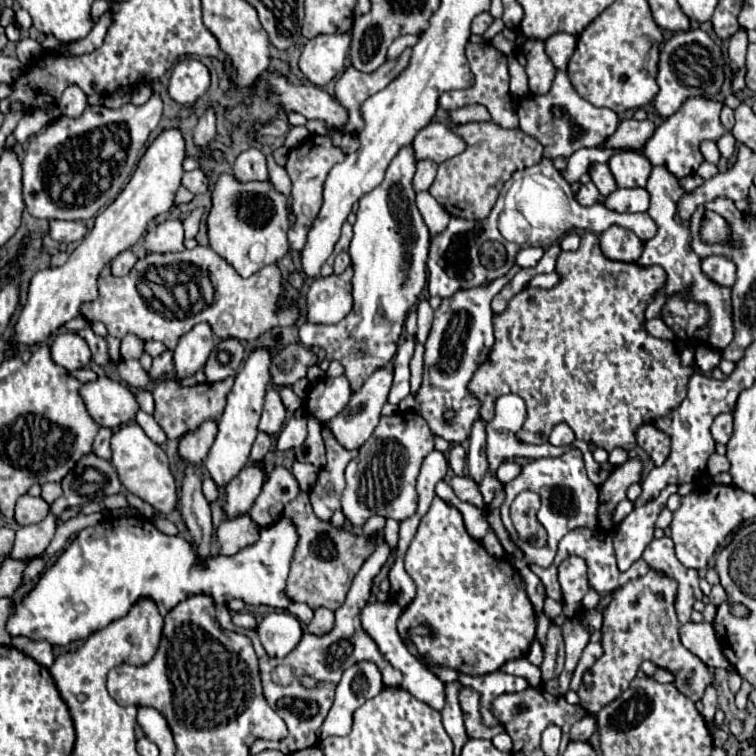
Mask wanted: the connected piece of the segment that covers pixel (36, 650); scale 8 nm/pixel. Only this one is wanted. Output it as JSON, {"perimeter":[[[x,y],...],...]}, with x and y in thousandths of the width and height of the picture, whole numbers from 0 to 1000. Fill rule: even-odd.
{"perimeter":[[[16,843],[16,856],[26,858],[32,866],[42,869],[48,877],[66,882],[71,874],[69,866],[69,853],[63,848],[48,848],[40,843]]]}

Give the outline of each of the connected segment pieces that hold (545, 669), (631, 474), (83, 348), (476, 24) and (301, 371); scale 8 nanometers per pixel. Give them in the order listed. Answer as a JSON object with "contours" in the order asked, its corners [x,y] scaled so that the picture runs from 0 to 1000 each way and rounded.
{"contours":[[[[730,827],[725,832],[725,845],[720,853],[720,877],[714,880],[717,901],[728,901],[738,896],[741,885],[746,885],[746,848],[741,832]]],[[[847,604],[831,607],[825,615],[815,618],[804,636],[794,644],[794,697],[796,700],[810,700],[810,673],[828,657],[828,647],[836,639],[847,639],[849,634],[849,620],[852,612]]],[[[79,440],[66,456],[69,478],[90,491],[108,488],[119,478],[119,462],[101,440]]],[[[635,17],[635,20],[630,20],[627,28],[624,28],[624,44],[627,44],[627,46],[640,46],[640,41],[648,36],[651,28],[653,28],[653,25],[651,25],[648,17]]],[[[386,454],[360,472],[360,483],[357,483],[360,504],[368,512],[389,509],[394,501],[402,501],[407,488],[418,480],[421,472],[407,459],[397,454]]]]}

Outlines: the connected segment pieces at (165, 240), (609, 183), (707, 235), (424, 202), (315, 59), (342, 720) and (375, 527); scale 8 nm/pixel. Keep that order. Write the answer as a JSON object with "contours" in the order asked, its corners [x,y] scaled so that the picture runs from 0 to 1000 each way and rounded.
{"contours":[[[[220,290],[193,308],[193,332],[198,335],[233,335],[243,332],[243,300],[238,290]]],[[[794,216],[783,218],[783,221],[780,221],[780,231],[783,231],[786,245],[791,247],[791,253],[794,253],[799,261],[802,261],[804,255],[810,255],[810,253],[817,250],[815,237],[810,234],[810,226],[804,224],[804,218],[794,218]]],[[[937,279],[931,284],[931,295],[929,295],[929,316],[937,321],[944,321],[944,319],[958,319],[960,311],[963,311],[960,292],[952,284]]],[[[553,255],[550,271],[556,276],[556,284],[569,306],[569,313],[577,313],[577,308],[585,308],[595,292],[595,282],[569,258],[569,255]]],[[[442,44],[442,46],[421,46],[410,52],[397,75],[397,94],[415,110],[431,112],[447,97],[455,94],[455,81],[463,65],[463,46],[460,44]]],[[[476,874],[460,882],[444,909],[442,933],[421,964],[421,978],[437,972],[460,972],[466,962],[466,943],[487,925],[497,922],[505,911],[505,890],[497,885],[497,880],[492,880],[492,874]]],[[[495,681],[481,692],[481,708],[484,710],[495,710],[508,700],[508,694],[511,694],[511,687],[503,684],[503,681]]]]}

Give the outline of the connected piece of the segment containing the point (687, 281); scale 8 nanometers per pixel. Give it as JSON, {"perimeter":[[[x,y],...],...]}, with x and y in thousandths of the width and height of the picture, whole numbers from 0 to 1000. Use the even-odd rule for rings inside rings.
{"perimeter":[[[865,221],[862,231],[857,237],[854,245],[857,255],[860,255],[860,276],[857,284],[868,292],[870,298],[870,308],[865,316],[854,319],[852,324],[852,335],[847,340],[847,345],[841,345],[841,351],[847,353],[865,353],[873,351],[881,358],[881,374],[878,380],[865,390],[865,396],[860,398],[860,403],[854,406],[854,422],[870,419],[873,406],[878,403],[878,390],[889,390],[894,385],[902,385],[905,390],[915,390],[921,398],[934,401],[939,409],[939,427],[934,430],[934,435],[923,438],[921,446],[934,451],[937,456],[942,456],[944,462],[960,462],[971,446],[971,430],[968,430],[968,382],[960,377],[947,377],[929,356],[926,356],[926,340],[918,335],[915,329],[915,308],[913,308],[913,292],[899,292],[899,287],[894,287],[894,266],[899,266],[899,261],[910,258],[910,253],[902,250],[899,237],[889,234],[889,229],[884,229],[884,224],[878,221]]]}

